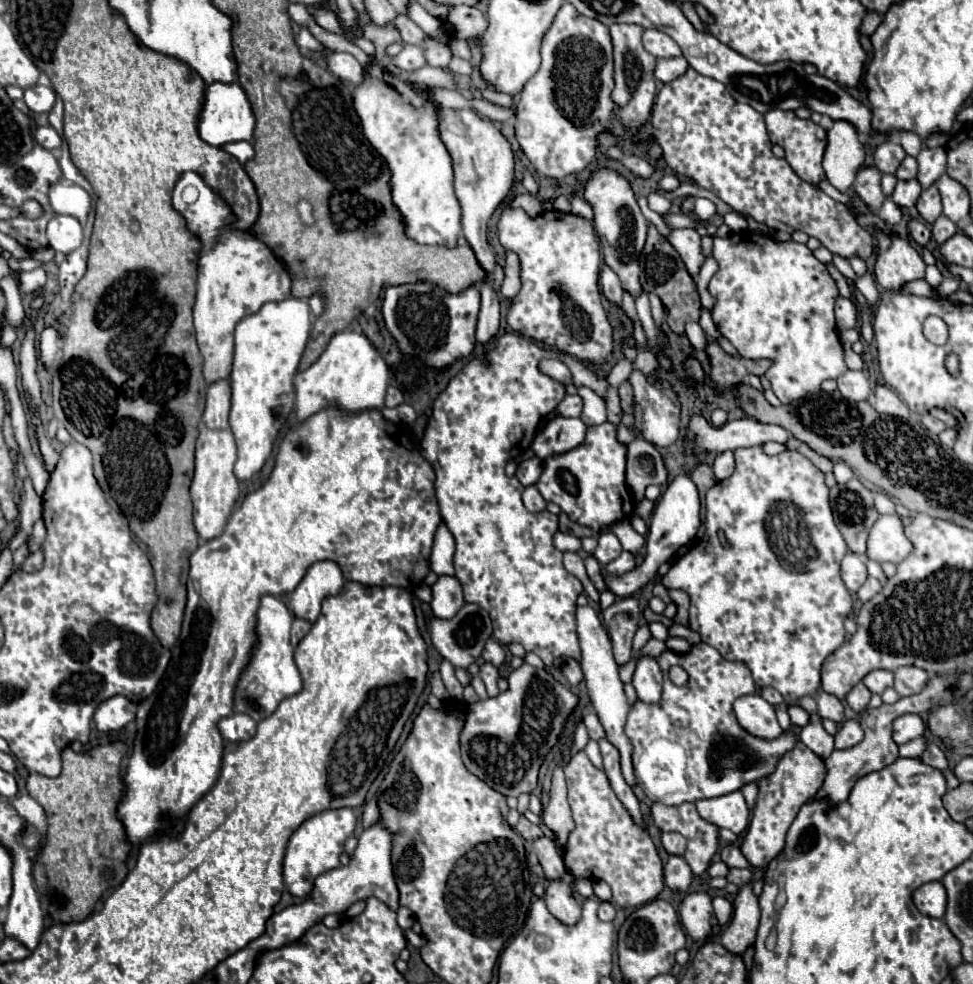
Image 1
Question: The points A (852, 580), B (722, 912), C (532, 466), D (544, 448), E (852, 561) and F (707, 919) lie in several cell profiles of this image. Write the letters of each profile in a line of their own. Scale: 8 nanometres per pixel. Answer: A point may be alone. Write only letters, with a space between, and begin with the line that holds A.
A E
B
C
D
F

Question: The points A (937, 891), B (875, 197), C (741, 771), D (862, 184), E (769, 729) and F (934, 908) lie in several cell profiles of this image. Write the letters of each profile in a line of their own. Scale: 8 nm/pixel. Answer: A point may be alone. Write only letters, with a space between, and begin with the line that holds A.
A F
B D
C
E

